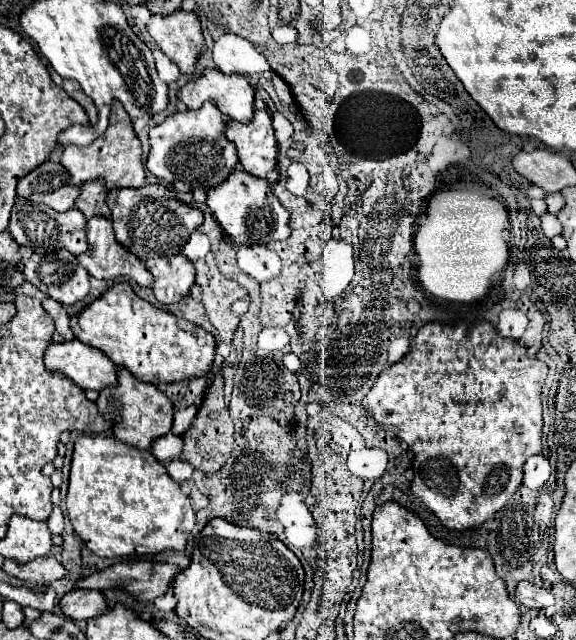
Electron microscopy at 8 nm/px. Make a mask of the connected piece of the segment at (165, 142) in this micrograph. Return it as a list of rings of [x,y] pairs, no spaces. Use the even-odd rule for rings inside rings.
[[[205,103],[195,111],[185,109],[169,115],[161,125],[155,125],[149,131],[151,151],[147,169],[177,191],[193,191],[195,187],[207,191],[219,185],[229,177],[237,163],[235,145],[225,137],[225,121],[227,119],[213,103]]]

